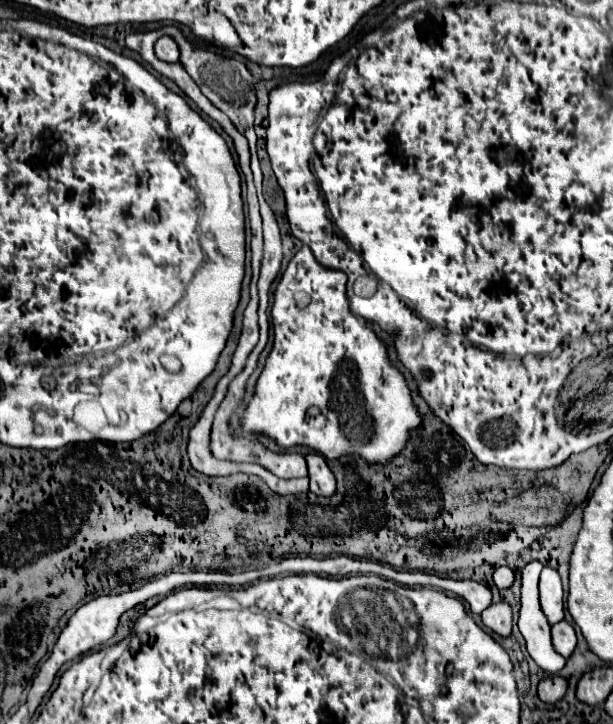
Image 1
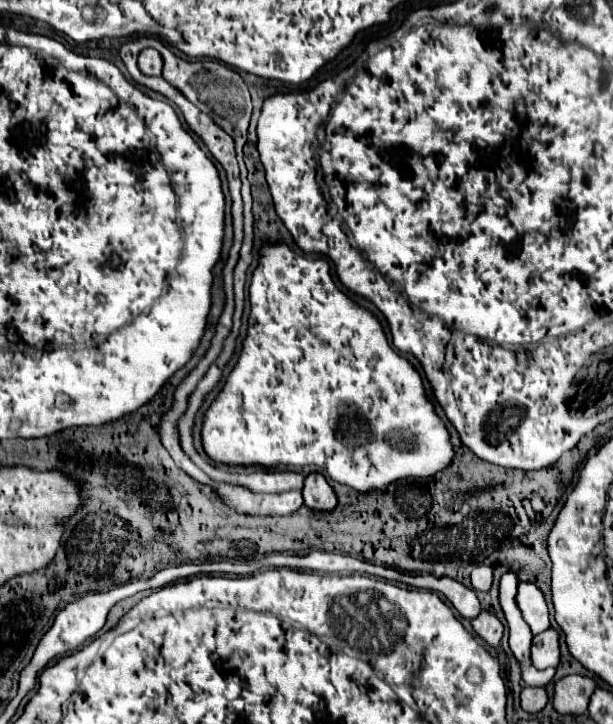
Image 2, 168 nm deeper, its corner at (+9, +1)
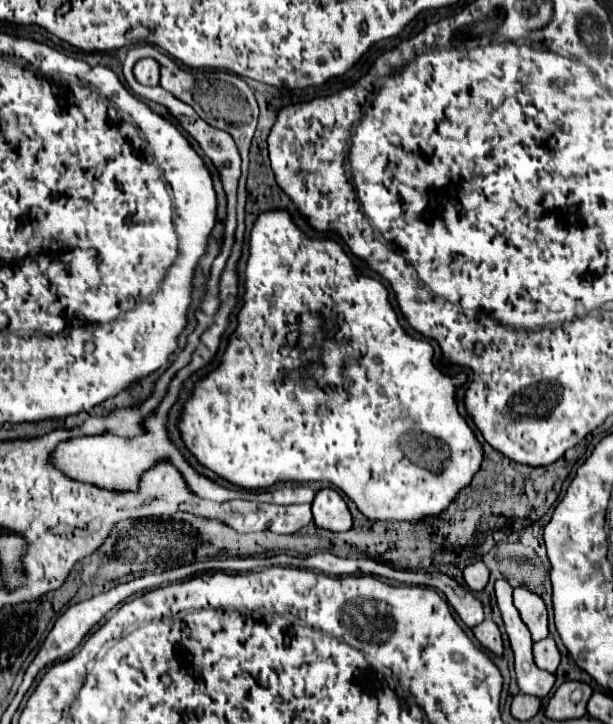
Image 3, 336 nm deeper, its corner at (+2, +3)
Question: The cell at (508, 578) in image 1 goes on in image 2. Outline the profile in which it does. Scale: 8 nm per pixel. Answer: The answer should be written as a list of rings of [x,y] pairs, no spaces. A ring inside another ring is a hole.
[[[479,565],[471,573],[471,583],[477,591],[489,591],[493,585],[493,569],[489,565]]]

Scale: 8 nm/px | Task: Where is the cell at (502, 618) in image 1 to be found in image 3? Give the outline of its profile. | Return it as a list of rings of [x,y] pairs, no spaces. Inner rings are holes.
[[[484,619],[480,625],[476,625],[474,629],[474,637],[480,641],[480,645],[484,647],[484,649],[488,649],[490,653],[494,653],[494,655],[502,655],[502,651],[504,651],[504,643],[502,643],[502,635],[500,635],[500,629],[496,627],[496,623],[494,621],[490,621],[490,619]]]

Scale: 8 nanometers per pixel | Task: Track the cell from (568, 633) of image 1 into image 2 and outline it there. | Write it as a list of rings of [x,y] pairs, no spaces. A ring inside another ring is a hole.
[[[549,627],[547,631],[533,637],[531,659],[537,669],[557,667],[557,663],[559,663],[559,633],[553,627]]]

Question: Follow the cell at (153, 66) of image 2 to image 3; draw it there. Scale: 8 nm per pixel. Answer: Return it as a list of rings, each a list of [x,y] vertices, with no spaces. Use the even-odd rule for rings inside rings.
[[[142,59],[134,65],[134,77],[138,83],[156,87],[158,85],[158,63],[154,59]]]

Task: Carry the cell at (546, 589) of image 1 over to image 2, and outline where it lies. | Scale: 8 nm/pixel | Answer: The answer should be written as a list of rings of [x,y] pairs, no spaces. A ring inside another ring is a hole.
[[[521,581],[519,591],[517,591],[517,603],[523,613],[523,619],[527,619],[533,635],[545,631],[549,623],[549,609],[543,597],[543,591],[531,583],[531,581]]]

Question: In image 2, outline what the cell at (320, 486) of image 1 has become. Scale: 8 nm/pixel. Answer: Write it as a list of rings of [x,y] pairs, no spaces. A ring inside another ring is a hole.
[[[309,473],[303,485],[305,505],[319,511],[331,511],[337,505],[337,497],[321,473]]]

